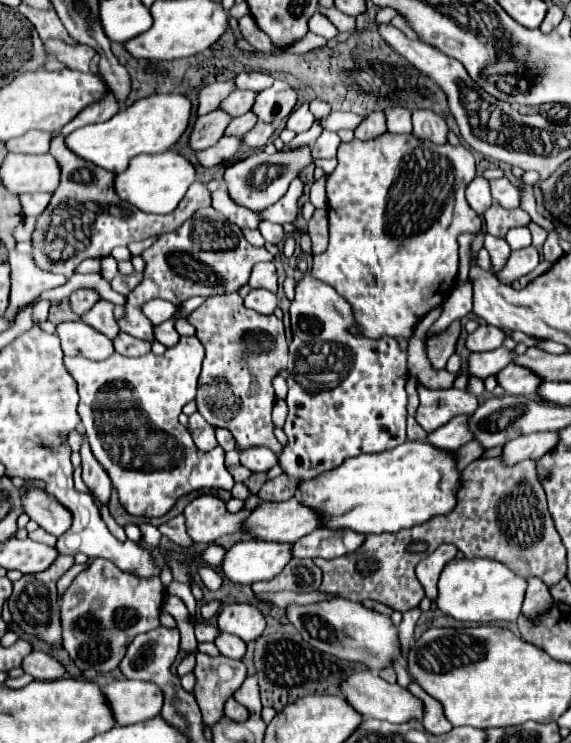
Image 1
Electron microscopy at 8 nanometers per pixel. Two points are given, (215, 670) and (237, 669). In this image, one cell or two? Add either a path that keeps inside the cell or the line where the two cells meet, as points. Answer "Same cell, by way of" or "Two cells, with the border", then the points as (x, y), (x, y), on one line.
Same cell, by way of (216, 662), (230, 662)

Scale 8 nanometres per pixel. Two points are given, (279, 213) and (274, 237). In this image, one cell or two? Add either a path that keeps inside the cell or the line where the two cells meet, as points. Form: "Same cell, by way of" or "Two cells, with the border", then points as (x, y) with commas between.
Two cells, with the border (260, 220), (266, 219), (272, 221), (273, 223), (283, 226)

